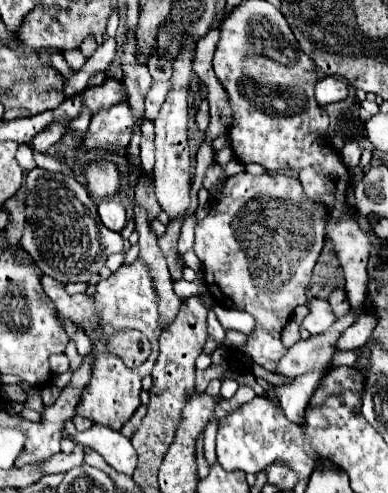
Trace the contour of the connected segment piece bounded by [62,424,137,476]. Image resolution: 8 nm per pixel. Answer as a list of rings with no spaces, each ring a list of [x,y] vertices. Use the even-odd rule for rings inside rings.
[[[93,424],[89,430],[77,432],[75,436],[70,436],[66,430],[63,430],[62,436],[93,448],[117,472],[133,476],[133,470],[137,468],[137,452],[131,446],[131,440],[125,438],[121,432],[115,432],[107,426]]]

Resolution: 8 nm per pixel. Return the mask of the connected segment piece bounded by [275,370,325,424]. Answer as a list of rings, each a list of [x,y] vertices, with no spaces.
[[[325,370],[321,372],[313,372],[313,374],[305,374],[295,378],[293,384],[289,386],[281,386],[275,388],[275,394],[281,402],[281,408],[285,412],[285,416],[295,422],[295,424],[305,424],[305,408],[309,404],[311,394],[315,392],[319,380],[323,378]]]

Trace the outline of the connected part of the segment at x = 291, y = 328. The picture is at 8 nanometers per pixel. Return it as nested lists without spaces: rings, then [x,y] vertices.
[[[289,320],[289,324],[283,328],[281,340],[283,340],[283,344],[285,344],[287,348],[293,346],[293,344],[299,340],[299,326],[297,326],[293,320]]]

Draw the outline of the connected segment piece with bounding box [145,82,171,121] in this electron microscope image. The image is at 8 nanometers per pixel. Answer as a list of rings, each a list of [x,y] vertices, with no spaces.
[[[161,82],[161,84],[153,84],[153,88],[149,90],[147,98],[145,98],[145,118],[149,121],[153,121],[161,104],[165,102],[165,96],[167,92],[171,90],[171,82]]]

